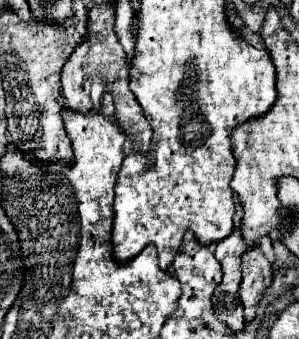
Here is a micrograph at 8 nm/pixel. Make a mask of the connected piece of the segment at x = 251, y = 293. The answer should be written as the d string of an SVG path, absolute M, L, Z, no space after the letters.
M259 246L255 250L247 250L241 260L243 260L241 264L243 282L241 282L239 296L245 308L245 320L249 322L255 316L255 304L261 300L273 276L271 276L271 264Z

